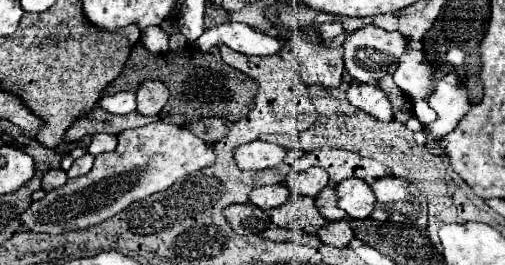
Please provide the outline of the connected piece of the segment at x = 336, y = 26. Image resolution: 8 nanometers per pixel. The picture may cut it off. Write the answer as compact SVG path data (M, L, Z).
M332 22L332 24L322 24L320 26L320 36L322 40L334 40L336 36L344 34L344 28L340 22Z

